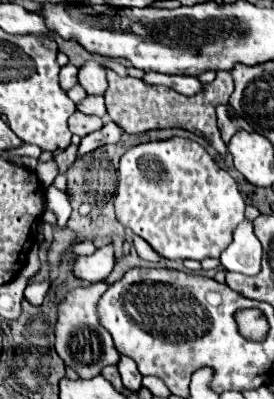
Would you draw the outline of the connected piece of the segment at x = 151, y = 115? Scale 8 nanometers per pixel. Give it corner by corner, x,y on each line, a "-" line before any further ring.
112,70
108,74
108,90
104,92
108,116
126,132
126,134
142,134
158,128
184,128
198,136
204,136
216,152
226,154
226,144
220,138
220,130
216,126
216,106
226,104
234,82
230,72
216,72
216,80
204,84
204,88
196,96
182,96
166,86
148,86
138,78
122,78

